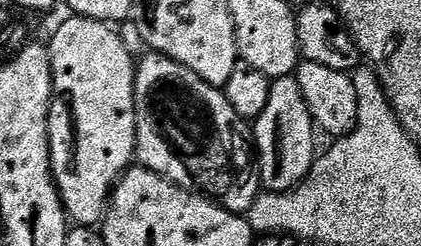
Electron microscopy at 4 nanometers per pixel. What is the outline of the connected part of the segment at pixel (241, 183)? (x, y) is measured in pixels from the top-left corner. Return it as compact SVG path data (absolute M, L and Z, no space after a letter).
M147 51L138 58L135 67L135 156L142 168L200 194L232 213L243 215L261 192L252 141L248 122L233 111L222 88L205 83L196 73L189 71L189 67L163 53Z

